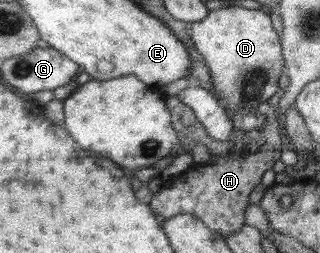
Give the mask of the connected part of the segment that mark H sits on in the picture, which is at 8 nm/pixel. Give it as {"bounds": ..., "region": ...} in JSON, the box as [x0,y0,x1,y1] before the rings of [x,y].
{"bounds":[150,101,282,237],"region":[[[267,101],[260,103],[257,107],[258,112],[266,116],[266,124],[262,126],[262,141],[253,147],[249,155],[242,156],[242,159],[236,159],[232,156],[214,158],[213,163],[208,165],[192,165],[184,173],[178,177],[163,179],[163,188],[153,195],[150,205],[154,213],[162,221],[174,217],[178,214],[187,213],[201,219],[210,229],[215,232],[220,231],[222,237],[226,237],[229,233],[238,231],[244,224],[245,207],[249,204],[249,197],[252,190],[261,182],[262,175],[268,169],[272,169],[276,161],[281,160],[282,138],[281,138],[281,122],[277,111]]]}

